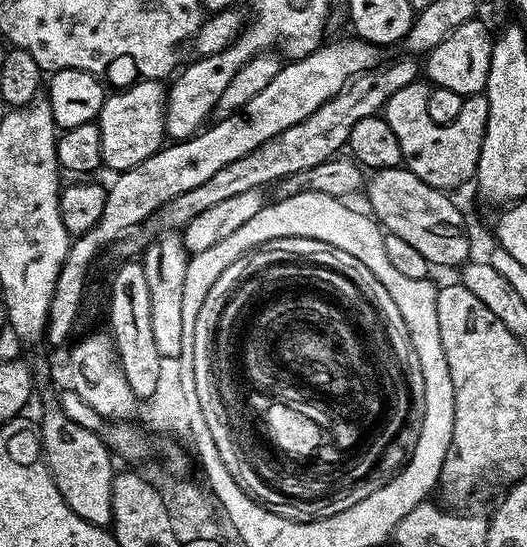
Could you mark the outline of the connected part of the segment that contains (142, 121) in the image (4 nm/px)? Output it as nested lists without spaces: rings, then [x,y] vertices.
[[[139,78],[137,82],[132,84],[126,92],[107,94],[96,120],[100,129],[102,167],[106,169],[111,167],[111,172],[114,173],[127,171],[140,165],[140,161],[162,150],[164,140],[167,138],[167,88],[157,79]]]

